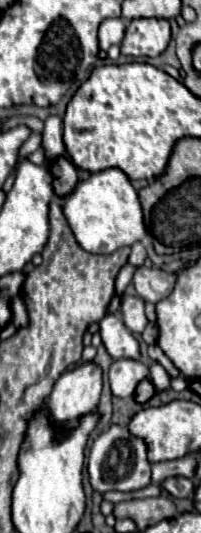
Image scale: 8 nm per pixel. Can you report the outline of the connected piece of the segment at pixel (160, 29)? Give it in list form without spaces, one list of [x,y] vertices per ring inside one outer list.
[[[135,18],[127,24],[121,42],[125,56],[159,56],[171,40],[169,22],[163,18]]]

